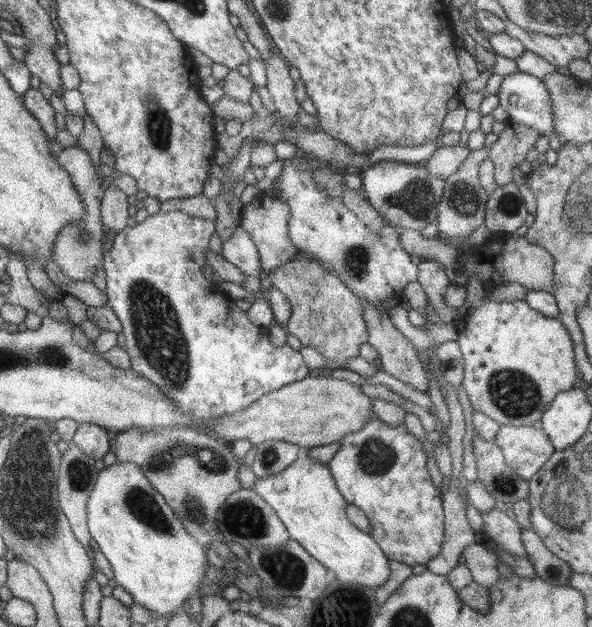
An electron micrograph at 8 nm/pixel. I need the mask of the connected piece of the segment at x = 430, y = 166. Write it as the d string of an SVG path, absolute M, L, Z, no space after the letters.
M468 145L441 147L433 152L428 164L423 167L429 171L429 174L437 178L448 179L463 164L470 151Z

